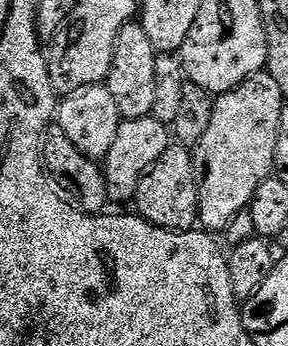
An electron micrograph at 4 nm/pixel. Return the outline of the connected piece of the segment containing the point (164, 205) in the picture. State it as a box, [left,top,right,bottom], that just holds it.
[134,142,199,232]

